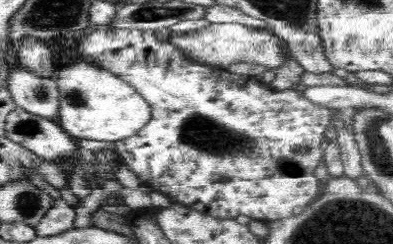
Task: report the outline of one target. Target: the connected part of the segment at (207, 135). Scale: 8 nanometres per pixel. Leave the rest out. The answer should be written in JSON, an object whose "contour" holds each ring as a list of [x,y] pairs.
{"contour":[[[116,29],[97,30],[86,34],[84,38],[77,40],[73,49],[80,53],[80,58],[87,58],[87,61],[103,67],[111,73],[115,73],[121,80],[126,80],[133,85],[137,92],[150,104],[152,114],[151,120],[136,132],[132,137],[117,141],[116,152],[121,157],[121,162],[127,165],[142,180],[144,186],[149,186],[151,191],[166,194],[174,203],[188,206],[209,216],[220,219],[234,219],[239,214],[245,214],[254,220],[274,221],[286,219],[293,215],[300,215],[306,206],[319,196],[324,180],[315,177],[314,172],[323,160],[324,152],[322,144],[327,127],[332,120],[332,109],[315,104],[305,99],[298,88],[277,90],[269,87],[269,84],[262,83],[254,76],[239,75],[227,71],[225,68],[214,67],[208,64],[192,61],[185,56],[183,50],[171,44],[169,40],[156,36],[156,32],[137,29]]]}

